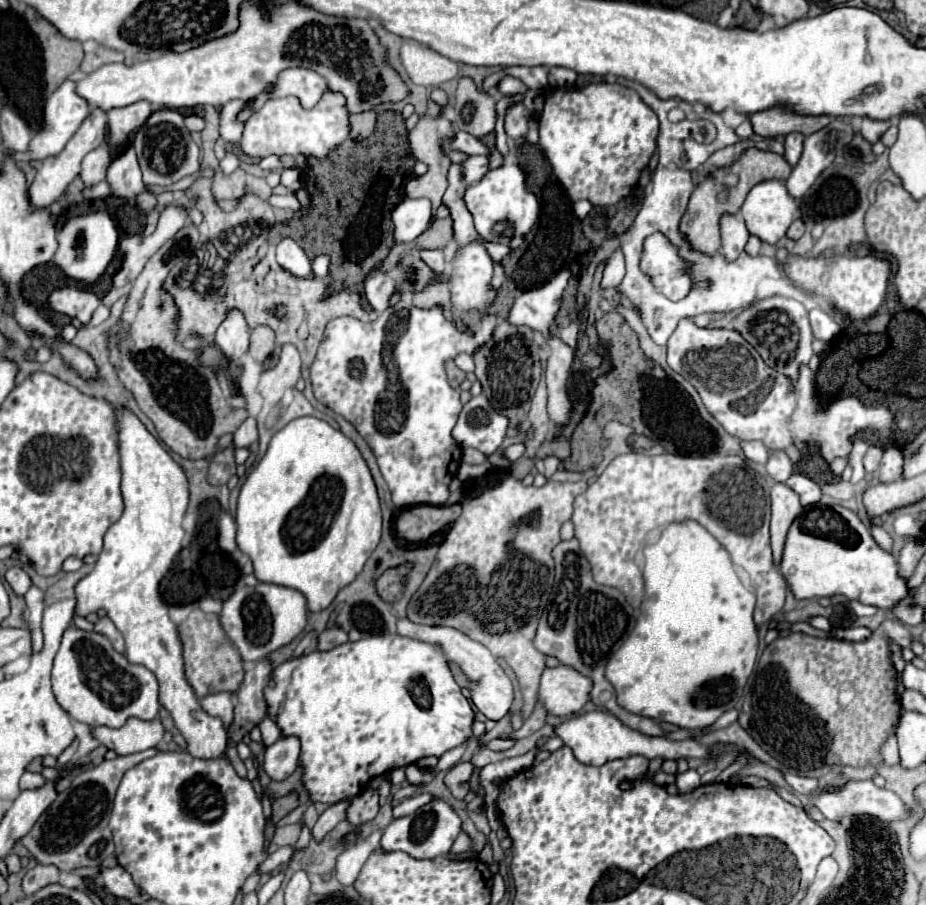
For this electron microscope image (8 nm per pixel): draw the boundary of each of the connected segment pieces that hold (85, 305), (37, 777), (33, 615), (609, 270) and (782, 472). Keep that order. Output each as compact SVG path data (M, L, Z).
M64 287L64 289L56 289L50 295L48 303L54 311L60 311L70 317L78 317L86 325L94 313L94 309L100 305L100 299L92 291Z
M26 771L20 779L20 789L38 789L46 783L46 779L40 775L40 773L30 773Z
M30 587L24 595L26 599L26 629L32 631L32 647L34 651L42 651L42 611L44 611L44 593L38 587Z
M614 251L604 267L604 277L602 277L602 287L608 291L608 293L614 293L614 290L618 287L618 283L622 281L626 273L626 267L624 267L624 255L622 251Z
M774 451L770 455L770 459L766 461L766 471L774 481L784 483L792 475L794 465L792 465L792 461L788 459L788 455L784 451Z

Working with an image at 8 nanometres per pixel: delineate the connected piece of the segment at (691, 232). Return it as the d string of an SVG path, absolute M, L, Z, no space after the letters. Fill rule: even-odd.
M756 147L746 149L736 163L728 165L728 167L720 167L712 173L708 173L696 187L694 193L690 197L688 209L682 217L680 229L688 235L690 243L694 249L700 249L704 253L714 253L720 247L720 217L722 213L738 213L748 191L766 179L788 179L792 167L786 163L784 157L770 153L770 151L762 151Z

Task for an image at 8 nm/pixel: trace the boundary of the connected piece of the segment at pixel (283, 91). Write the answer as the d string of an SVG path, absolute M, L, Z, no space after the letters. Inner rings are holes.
M298 67L282 71L274 85L276 85L276 89L272 95L278 95L278 97L294 95L300 99L302 107L306 107L306 109L314 107L318 103L318 99L322 97L322 93L328 89L326 81L316 71L298 69Z

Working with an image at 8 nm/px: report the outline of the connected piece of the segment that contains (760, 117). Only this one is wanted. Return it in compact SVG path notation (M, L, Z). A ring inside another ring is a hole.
M778 105L760 113L750 115L750 121L754 125L754 133L762 135L762 137L776 137L776 135L788 135L788 133L802 133L802 135L812 135L814 131L820 131L822 127L826 127L832 117L820 115L798 115L792 113L790 109Z

